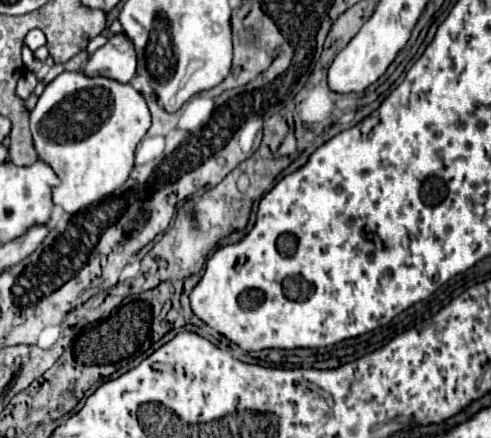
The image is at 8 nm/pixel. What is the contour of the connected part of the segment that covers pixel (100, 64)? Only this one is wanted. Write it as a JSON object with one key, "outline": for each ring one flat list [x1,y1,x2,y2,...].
{"outline":[[116,34,106,46,98,48,84,64,84,74,104,76,118,82,130,82,136,74,134,44,126,34]]}

